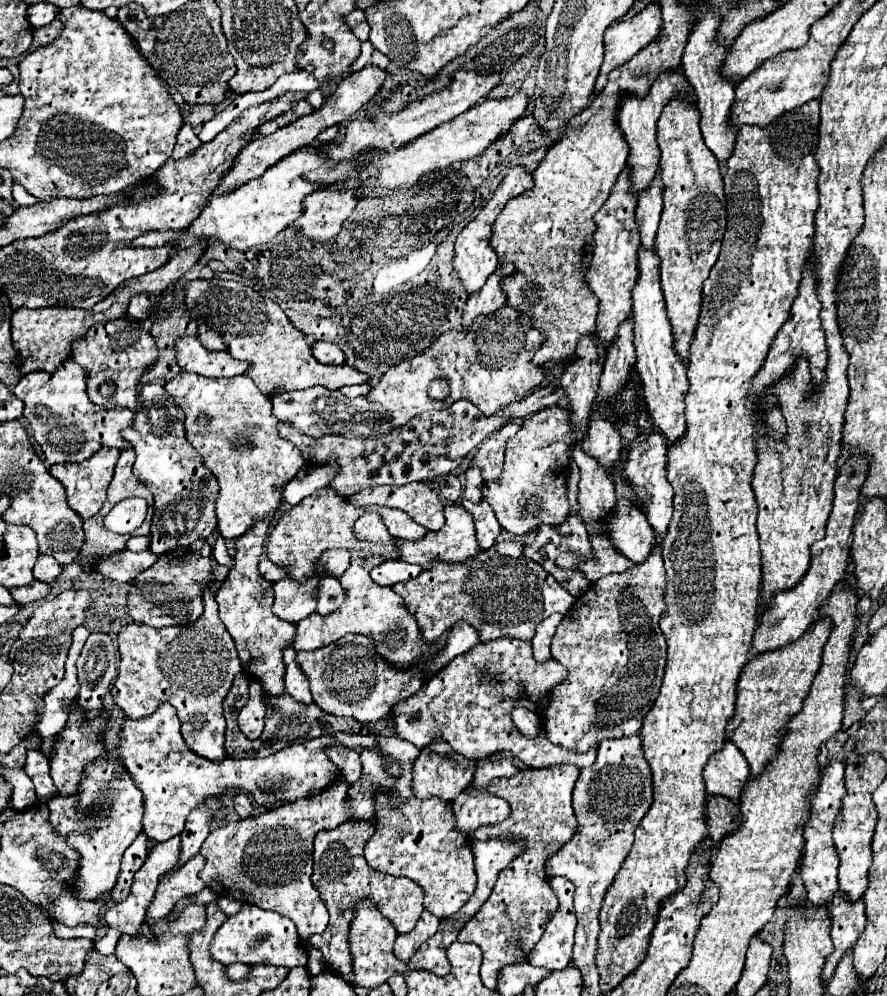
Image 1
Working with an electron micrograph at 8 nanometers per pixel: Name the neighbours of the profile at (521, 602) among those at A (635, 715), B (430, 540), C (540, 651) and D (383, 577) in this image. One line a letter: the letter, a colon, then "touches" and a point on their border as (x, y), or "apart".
A: touches (571, 605)
B: touches (449, 561)
C: touches (542, 621)
D: touches (407, 579)

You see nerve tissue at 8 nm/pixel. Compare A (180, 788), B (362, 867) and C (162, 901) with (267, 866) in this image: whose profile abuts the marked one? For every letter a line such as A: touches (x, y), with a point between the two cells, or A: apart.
A: touches (306, 796)
B: touches (319, 893)
C: touches (201, 869)

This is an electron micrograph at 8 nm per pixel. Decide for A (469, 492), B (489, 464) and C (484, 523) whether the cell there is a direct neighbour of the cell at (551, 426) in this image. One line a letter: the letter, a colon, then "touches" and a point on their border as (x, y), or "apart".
A: touches (481, 491)
B: touches (503, 456)
C: touches (495, 516)

